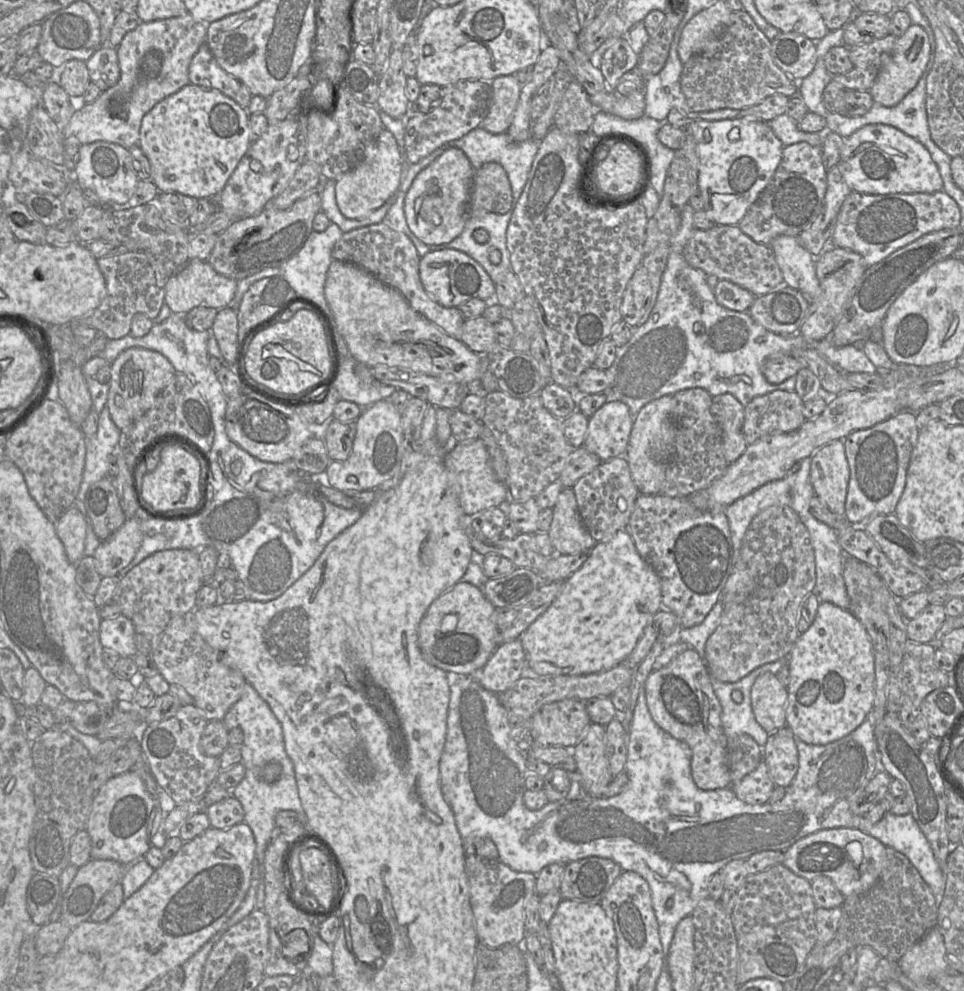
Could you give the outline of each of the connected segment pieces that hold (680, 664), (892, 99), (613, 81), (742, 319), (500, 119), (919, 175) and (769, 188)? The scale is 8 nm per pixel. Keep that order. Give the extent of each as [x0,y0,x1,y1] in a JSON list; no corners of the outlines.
[[645,649,731,791],[868,24,930,107],[599,38,638,90],[602,204,877,419],[480,74,522,134],[840,124,943,194],[737,142,827,246]]

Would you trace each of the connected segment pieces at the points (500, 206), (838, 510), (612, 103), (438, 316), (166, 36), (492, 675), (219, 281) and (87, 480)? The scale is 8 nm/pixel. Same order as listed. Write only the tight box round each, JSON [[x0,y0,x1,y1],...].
[[467,162,512,218],[810,439,849,514],[589,91,644,120],[332,223,465,340],[61,13,207,149],[472,638,536,694],[164,259,237,313],[77,406,121,502]]

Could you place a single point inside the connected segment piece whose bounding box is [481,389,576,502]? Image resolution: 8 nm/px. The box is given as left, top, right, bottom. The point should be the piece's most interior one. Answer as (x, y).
(532, 439)

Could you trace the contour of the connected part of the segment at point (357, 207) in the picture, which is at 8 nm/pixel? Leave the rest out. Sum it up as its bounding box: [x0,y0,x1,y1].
[335,129,403,219]

